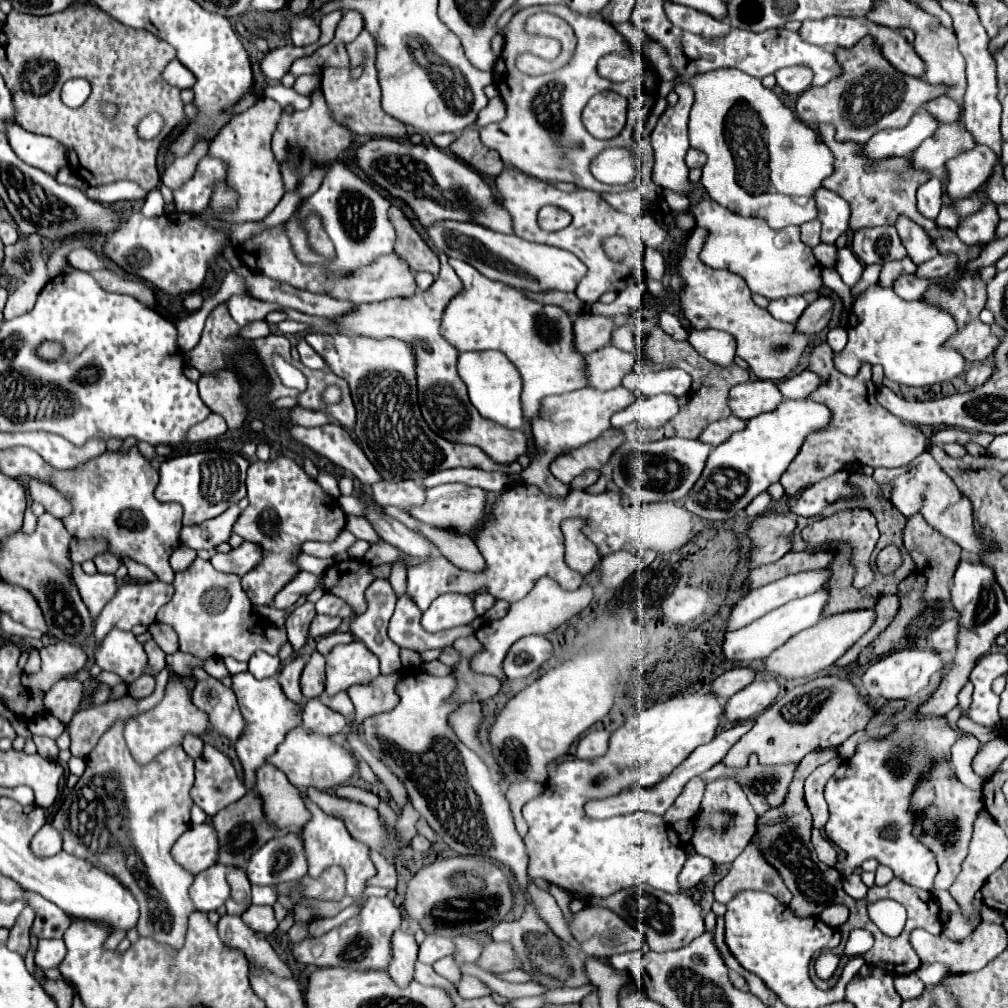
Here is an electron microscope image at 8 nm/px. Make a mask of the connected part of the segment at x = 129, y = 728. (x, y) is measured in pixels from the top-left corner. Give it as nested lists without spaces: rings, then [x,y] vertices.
[[[168,682],[166,686],[166,694],[162,698],[162,702],[152,708],[150,712],[132,716],[126,720],[126,728],[124,728],[124,738],[126,744],[132,752],[132,756],[140,762],[140,764],[148,764],[156,754],[160,754],[162,750],[166,750],[172,744],[180,744],[182,736],[186,732],[192,732],[196,736],[202,736],[206,730],[210,730],[210,722],[208,716],[204,712],[200,712],[192,700],[190,700],[190,692],[182,682]]]

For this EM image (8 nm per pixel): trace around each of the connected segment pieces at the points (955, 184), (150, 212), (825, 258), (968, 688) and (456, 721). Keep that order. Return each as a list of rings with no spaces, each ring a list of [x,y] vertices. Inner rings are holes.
[[[976,144],[972,150],[966,150],[956,158],[948,160],[944,166],[948,174],[948,184],[946,184],[948,196],[950,198],[970,196],[980,184],[986,182],[994,162],[996,154],[982,144]]]
[[[158,189],[150,191],[144,201],[142,213],[148,218],[156,218],[164,214],[165,202]]]
[[[818,244],[814,248],[814,256],[826,268],[834,268],[836,266],[836,246],[832,246],[832,244]]]
[[[968,682],[968,684],[960,690],[960,694],[958,694],[958,706],[960,706],[960,710],[964,712],[962,716],[966,716],[970,702],[972,702],[972,682]]]
[[[462,704],[458,706],[450,718],[448,718],[448,724],[452,728],[452,732],[468,746],[472,748],[478,756],[482,756],[492,768],[494,768],[494,762],[492,762],[492,756],[490,756],[490,748],[488,744],[480,742],[476,738],[476,730],[478,730],[478,724],[482,720],[482,708],[480,704]]]

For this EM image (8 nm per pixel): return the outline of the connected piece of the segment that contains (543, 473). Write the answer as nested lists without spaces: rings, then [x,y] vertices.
[[[624,386],[612,388],[612,390],[596,390],[596,388],[580,388],[576,392],[568,392],[562,396],[548,396],[544,398],[544,408],[540,408],[540,416],[532,420],[532,436],[536,444],[536,456],[532,458],[530,466],[520,472],[522,482],[534,484],[544,492],[550,492],[554,496],[562,496],[570,488],[566,484],[560,484],[554,476],[548,476],[548,468],[552,460],[566,454],[568,450],[576,450],[592,440],[596,440],[604,430],[610,428],[610,416],[618,410],[624,410],[628,404],[632,404],[636,396],[626,390]]]

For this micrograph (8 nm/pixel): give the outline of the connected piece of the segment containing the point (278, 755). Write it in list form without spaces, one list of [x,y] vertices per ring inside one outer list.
[[[302,726],[294,728],[280,744],[280,748],[276,748],[272,756],[268,756],[266,762],[272,762],[278,770],[282,770],[286,778],[298,788],[312,786],[318,790],[330,790],[348,784],[348,780],[356,774],[356,758],[348,748],[344,748],[328,736],[304,730]]]

